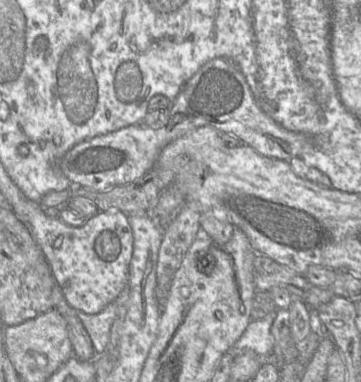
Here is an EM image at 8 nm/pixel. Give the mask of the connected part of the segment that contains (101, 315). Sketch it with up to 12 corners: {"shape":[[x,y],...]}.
{"shape":[[115,301],[96,314],[76,309],[96,354],[108,344]]}

